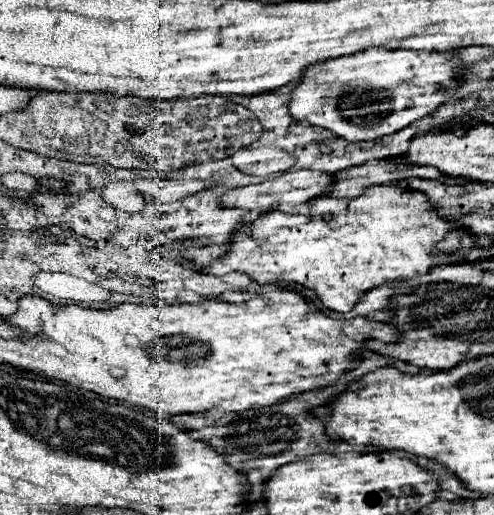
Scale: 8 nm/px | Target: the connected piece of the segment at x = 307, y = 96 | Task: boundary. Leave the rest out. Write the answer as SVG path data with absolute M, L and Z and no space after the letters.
M370 47L362 53L336 57L324 65L306 69L302 83L290 93L290 113L300 123L318 125L344 137L346 141L374 141L384 135L396 133L410 123L430 115L438 105L446 101L446 91L454 91L466 71L464 63L458 63L454 53L430 53L430 51L406 51L406 49L382 49Z

